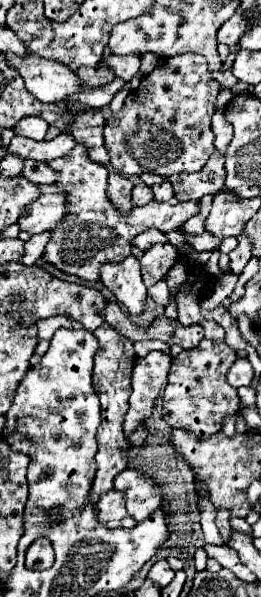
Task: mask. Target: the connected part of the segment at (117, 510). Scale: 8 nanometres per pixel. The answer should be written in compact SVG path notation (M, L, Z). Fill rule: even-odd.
M111 489L105 495L101 495L101 499L97 503L99 503L97 509L99 509L99 523L101 525L125 527L125 529L131 529L137 525L125 509L125 493Z

